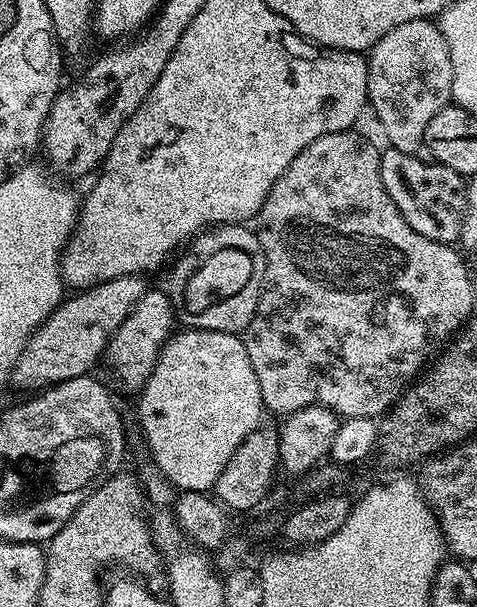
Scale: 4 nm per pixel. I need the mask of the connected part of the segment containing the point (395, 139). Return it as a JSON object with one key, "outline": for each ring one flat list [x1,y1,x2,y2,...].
{"outline":[[422,17,409,23,401,23,401,27,393,27,389,35,381,38,370,49,367,57,367,100,370,112,375,112,383,133,387,136,386,144,412,154,418,154,425,144,423,136,425,127,429,127,429,119,437,115,446,105,452,104,451,88,453,87,453,69,449,59,449,51,445,39,441,35,438,24,434,20]]}

